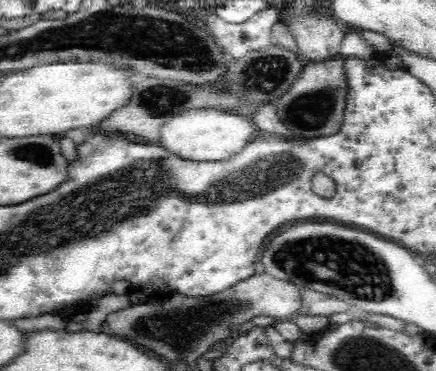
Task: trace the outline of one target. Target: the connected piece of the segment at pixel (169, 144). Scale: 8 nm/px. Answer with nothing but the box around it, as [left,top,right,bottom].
[158,108,255,162]

